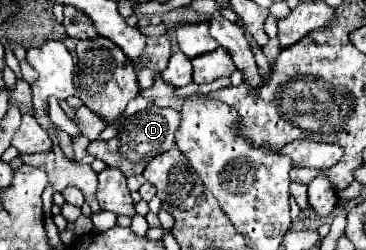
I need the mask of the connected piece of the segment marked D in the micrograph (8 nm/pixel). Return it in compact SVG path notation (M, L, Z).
M150 106L134 116L128 116L122 126L118 128L118 134L108 140L94 140L88 146L88 152L100 160L104 160L108 166L112 168L120 168L126 176L132 174L142 174L144 166L160 152L166 152L174 146L174 134L176 128L180 124L180 114L172 108L158 108L158 106Z

